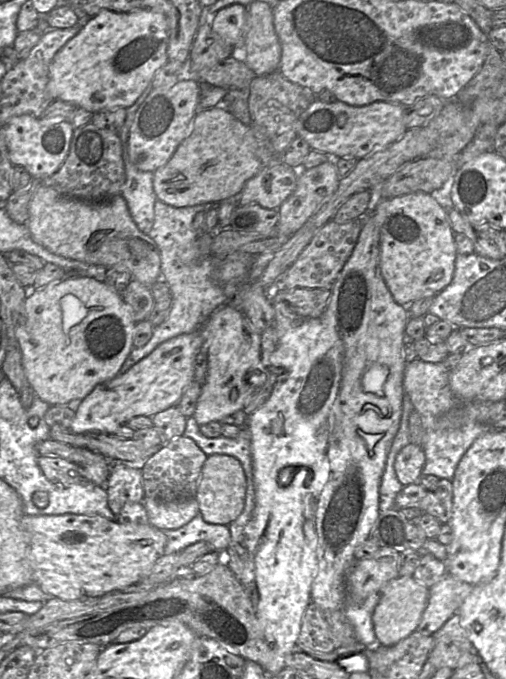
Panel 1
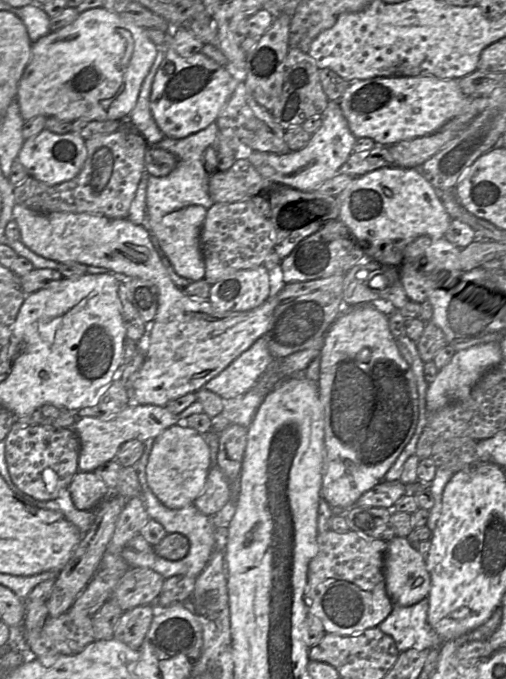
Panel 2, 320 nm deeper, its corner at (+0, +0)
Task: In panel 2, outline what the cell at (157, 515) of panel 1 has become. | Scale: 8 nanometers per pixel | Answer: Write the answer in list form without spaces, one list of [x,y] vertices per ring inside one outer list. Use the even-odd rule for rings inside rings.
[[[180,421],[154,439],[146,466],[147,483],[164,506],[179,509],[193,504],[202,493],[209,470],[210,448],[205,434]]]

